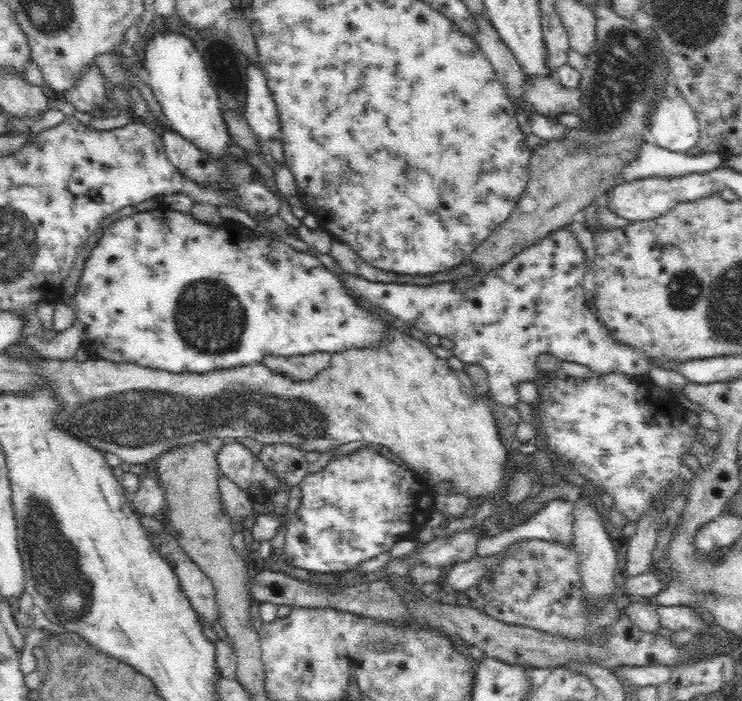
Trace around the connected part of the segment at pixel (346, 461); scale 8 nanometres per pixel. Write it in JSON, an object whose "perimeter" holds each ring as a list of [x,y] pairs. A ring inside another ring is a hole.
{"perimeter":[[[368,445],[333,458],[320,472],[308,473],[300,485],[303,497],[300,506],[287,518],[282,549],[290,568],[318,574],[354,570],[362,562],[389,551],[399,539],[413,538],[429,520],[435,504],[428,481],[412,473],[407,464],[398,465]]]}

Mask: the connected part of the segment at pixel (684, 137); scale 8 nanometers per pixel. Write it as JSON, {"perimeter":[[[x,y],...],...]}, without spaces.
{"perimeter":[[[682,95],[672,99],[664,97],[659,104],[658,111],[655,112],[654,123],[651,124],[649,131],[650,139],[657,142],[660,146],[681,153],[693,152],[700,140],[699,122],[690,105],[686,104]]]}

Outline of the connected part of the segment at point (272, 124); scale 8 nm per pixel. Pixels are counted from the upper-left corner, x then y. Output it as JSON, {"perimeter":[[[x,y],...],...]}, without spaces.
{"perimeter":[[[257,62],[248,65],[246,106],[243,114],[252,133],[258,138],[270,140],[279,136],[276,103],[267,85],[266,76]]]}

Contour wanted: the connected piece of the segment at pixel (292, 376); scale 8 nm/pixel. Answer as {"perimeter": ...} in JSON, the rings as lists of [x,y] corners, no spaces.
{"perimeter":[[[315,351],[302,355],[267,355],[262,364],[275,373],[280,373],[293,383],[310,383],[329,366],[330,353]]]}

